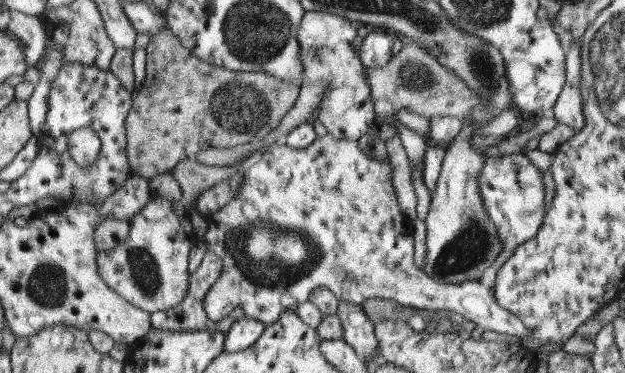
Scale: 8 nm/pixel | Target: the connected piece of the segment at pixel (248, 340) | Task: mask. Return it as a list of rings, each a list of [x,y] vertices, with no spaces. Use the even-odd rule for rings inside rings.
[[[240,318],[226,331],[223,352],[237,352],[253,346],[264,333],[266,325],[259,320]]]

